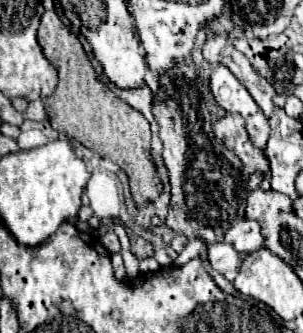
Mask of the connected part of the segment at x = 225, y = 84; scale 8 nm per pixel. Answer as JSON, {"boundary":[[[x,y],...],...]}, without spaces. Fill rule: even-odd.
{"boundary":[[[223,64],[213,68],[213,74],[209,78],[209,88],[215,96],[215,102],[227,112],[237,112],[243,118],[247,118],[259,110],[247,88]]]}

